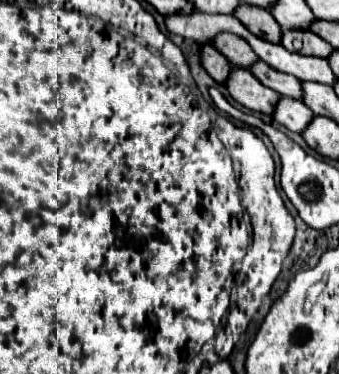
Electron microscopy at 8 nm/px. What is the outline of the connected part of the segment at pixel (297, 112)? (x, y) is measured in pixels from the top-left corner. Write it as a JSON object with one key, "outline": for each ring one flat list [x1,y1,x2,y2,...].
{"outline":[[281,96,273,110,273,120,297,134,301,132,301,128,305,128,305,124,311,118,313,118,313,112,309,112,309,108,305,108,301,100,295,100,289,96]]}

